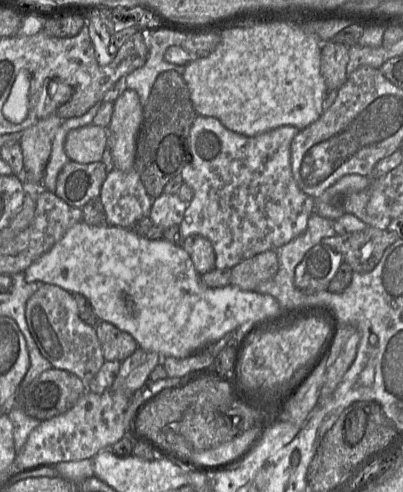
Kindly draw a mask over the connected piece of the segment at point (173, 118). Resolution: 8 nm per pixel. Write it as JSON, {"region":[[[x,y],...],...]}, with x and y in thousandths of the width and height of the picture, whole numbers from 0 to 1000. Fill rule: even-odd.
{"region":[[[439,144],[400,148],[355,215],[355,242],[337,283],[335,341],[380,404],[407,392],[412,374],[476,325],[471,266],[491,230],[471,199],[469,179]]]}

